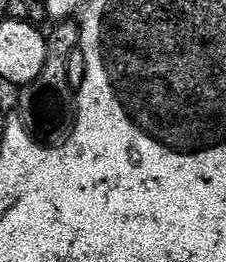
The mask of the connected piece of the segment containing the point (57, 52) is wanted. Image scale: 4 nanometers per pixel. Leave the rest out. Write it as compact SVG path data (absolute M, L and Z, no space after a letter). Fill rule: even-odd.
M62 20L55 26L58 27L46 34L46 59L40 76L17 91L17 121L24 124L33 141L41 142L43 146L60 146L69 140L76 117L76 90L73 85L70 87L70 57L73 54L75 57L80 46L80 26L74 20Z

